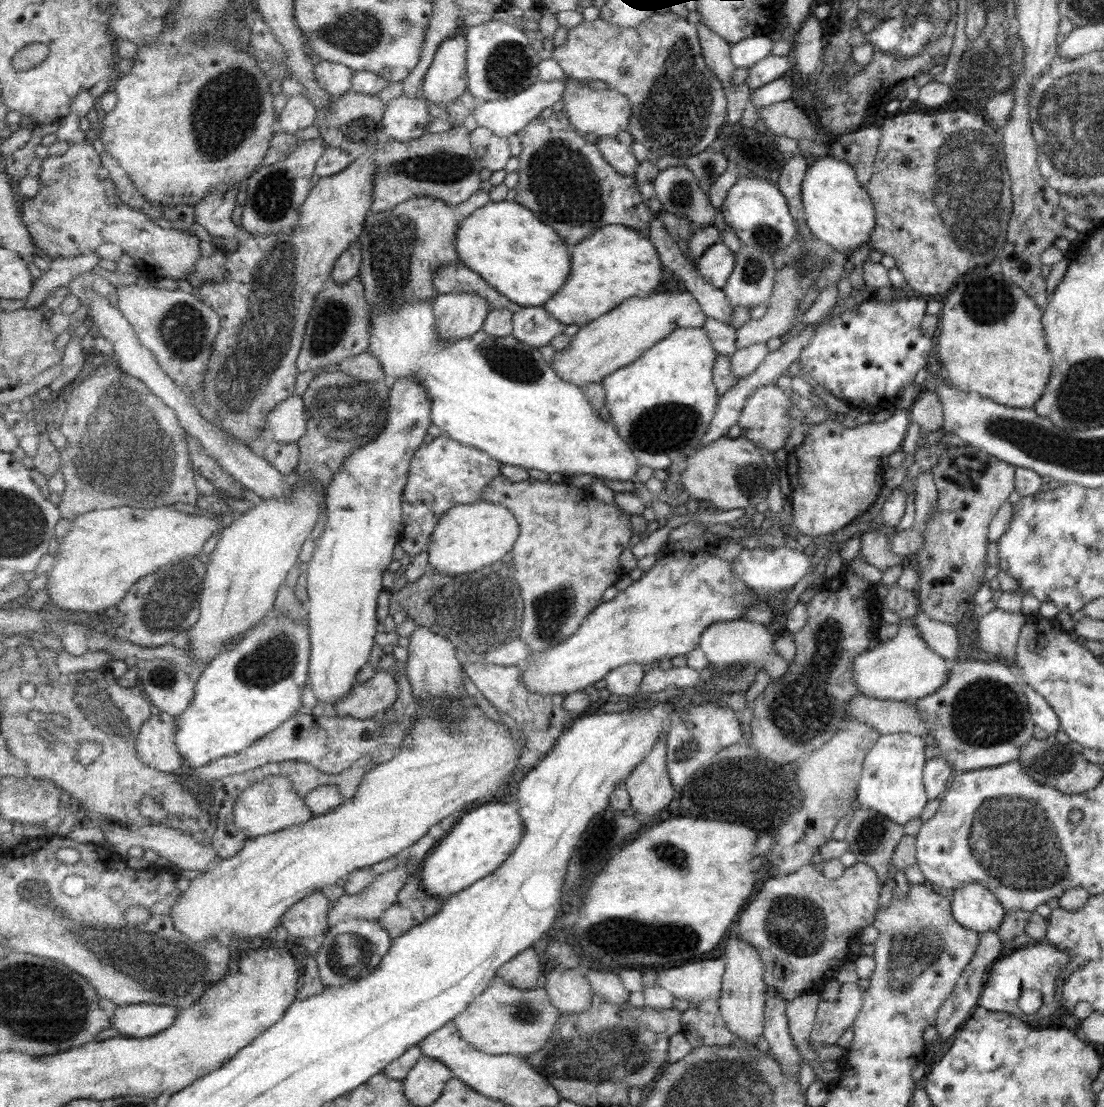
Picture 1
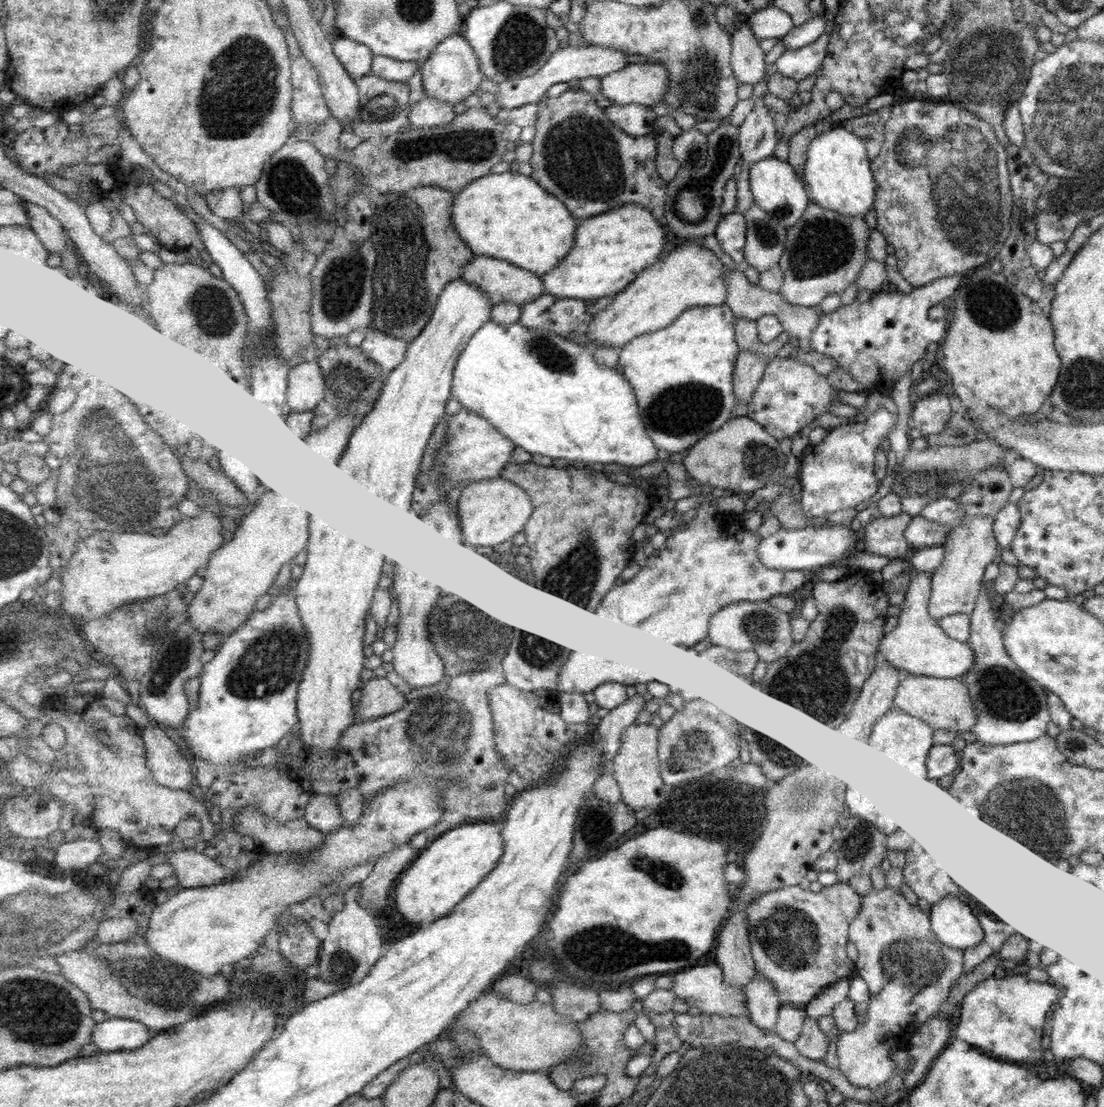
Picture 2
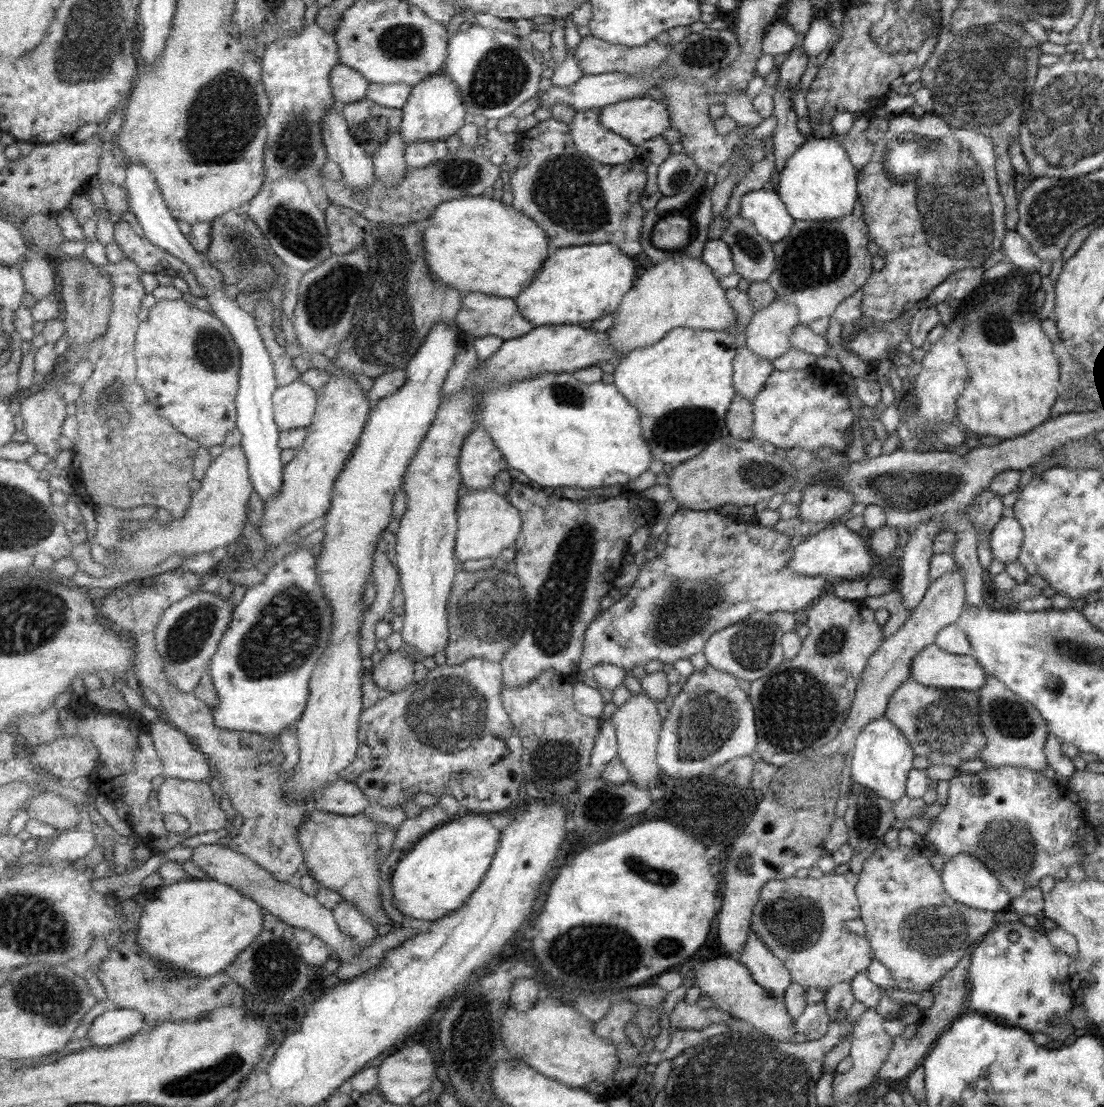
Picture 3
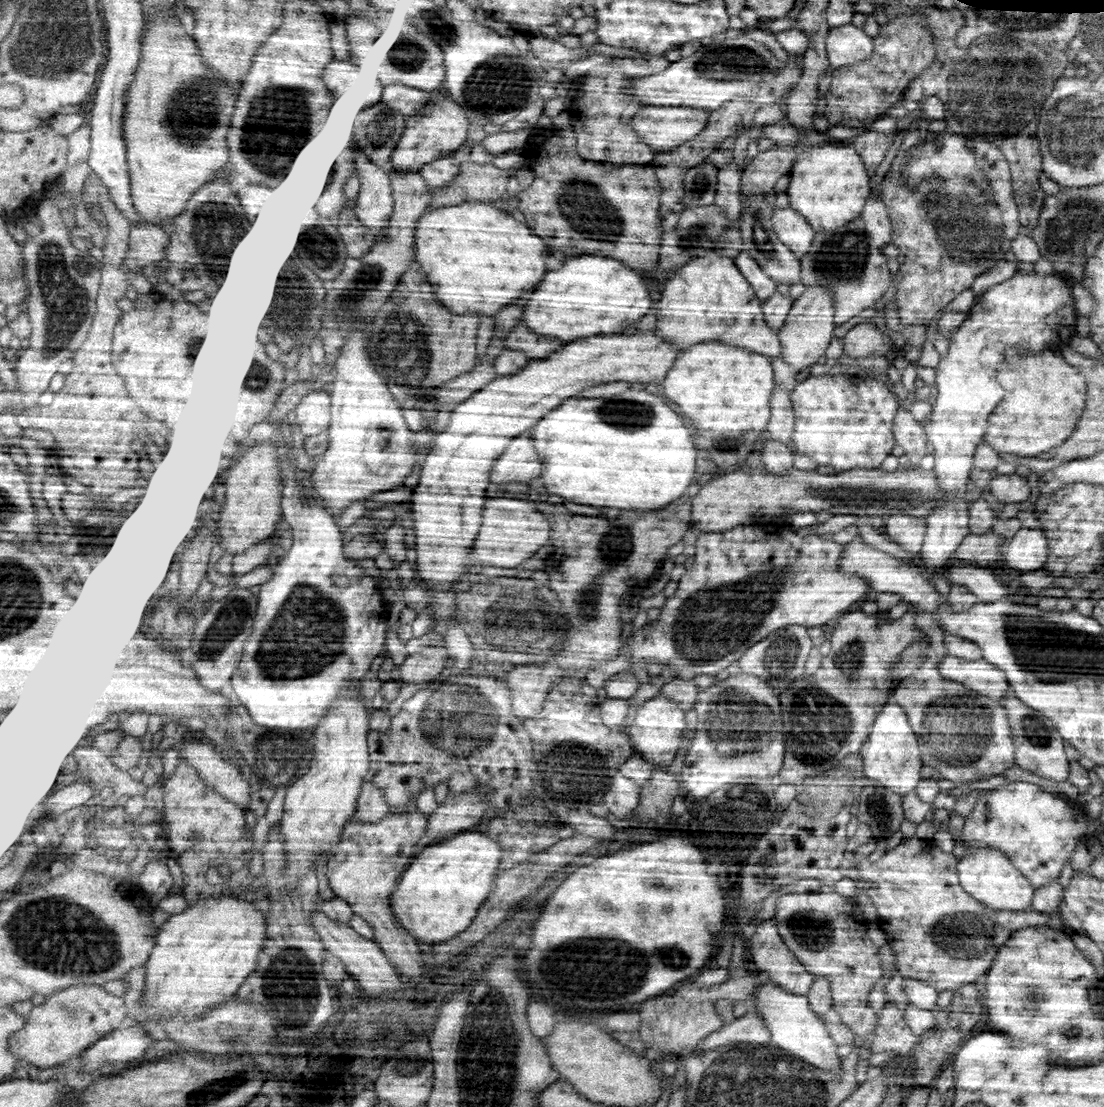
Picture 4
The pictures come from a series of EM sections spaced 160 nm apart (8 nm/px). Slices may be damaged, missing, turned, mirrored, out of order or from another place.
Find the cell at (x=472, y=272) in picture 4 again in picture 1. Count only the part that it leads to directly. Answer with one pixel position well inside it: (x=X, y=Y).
(x=506, y=242)

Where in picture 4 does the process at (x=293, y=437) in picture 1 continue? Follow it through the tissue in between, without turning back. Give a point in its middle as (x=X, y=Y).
(x=315, y=414)

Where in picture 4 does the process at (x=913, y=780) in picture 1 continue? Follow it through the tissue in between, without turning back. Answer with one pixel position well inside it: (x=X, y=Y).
(x=892, y=754)

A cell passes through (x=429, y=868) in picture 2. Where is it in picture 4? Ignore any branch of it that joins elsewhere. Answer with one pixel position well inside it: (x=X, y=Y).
(x=437, y=899)

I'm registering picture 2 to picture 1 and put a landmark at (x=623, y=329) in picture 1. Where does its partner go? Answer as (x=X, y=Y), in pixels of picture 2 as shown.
(x=637, y=303)

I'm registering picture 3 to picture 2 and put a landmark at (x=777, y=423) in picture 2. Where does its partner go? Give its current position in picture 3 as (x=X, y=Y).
(x=769, y=438)

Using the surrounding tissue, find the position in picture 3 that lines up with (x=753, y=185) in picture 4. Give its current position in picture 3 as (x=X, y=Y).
(x=732, y=174)

